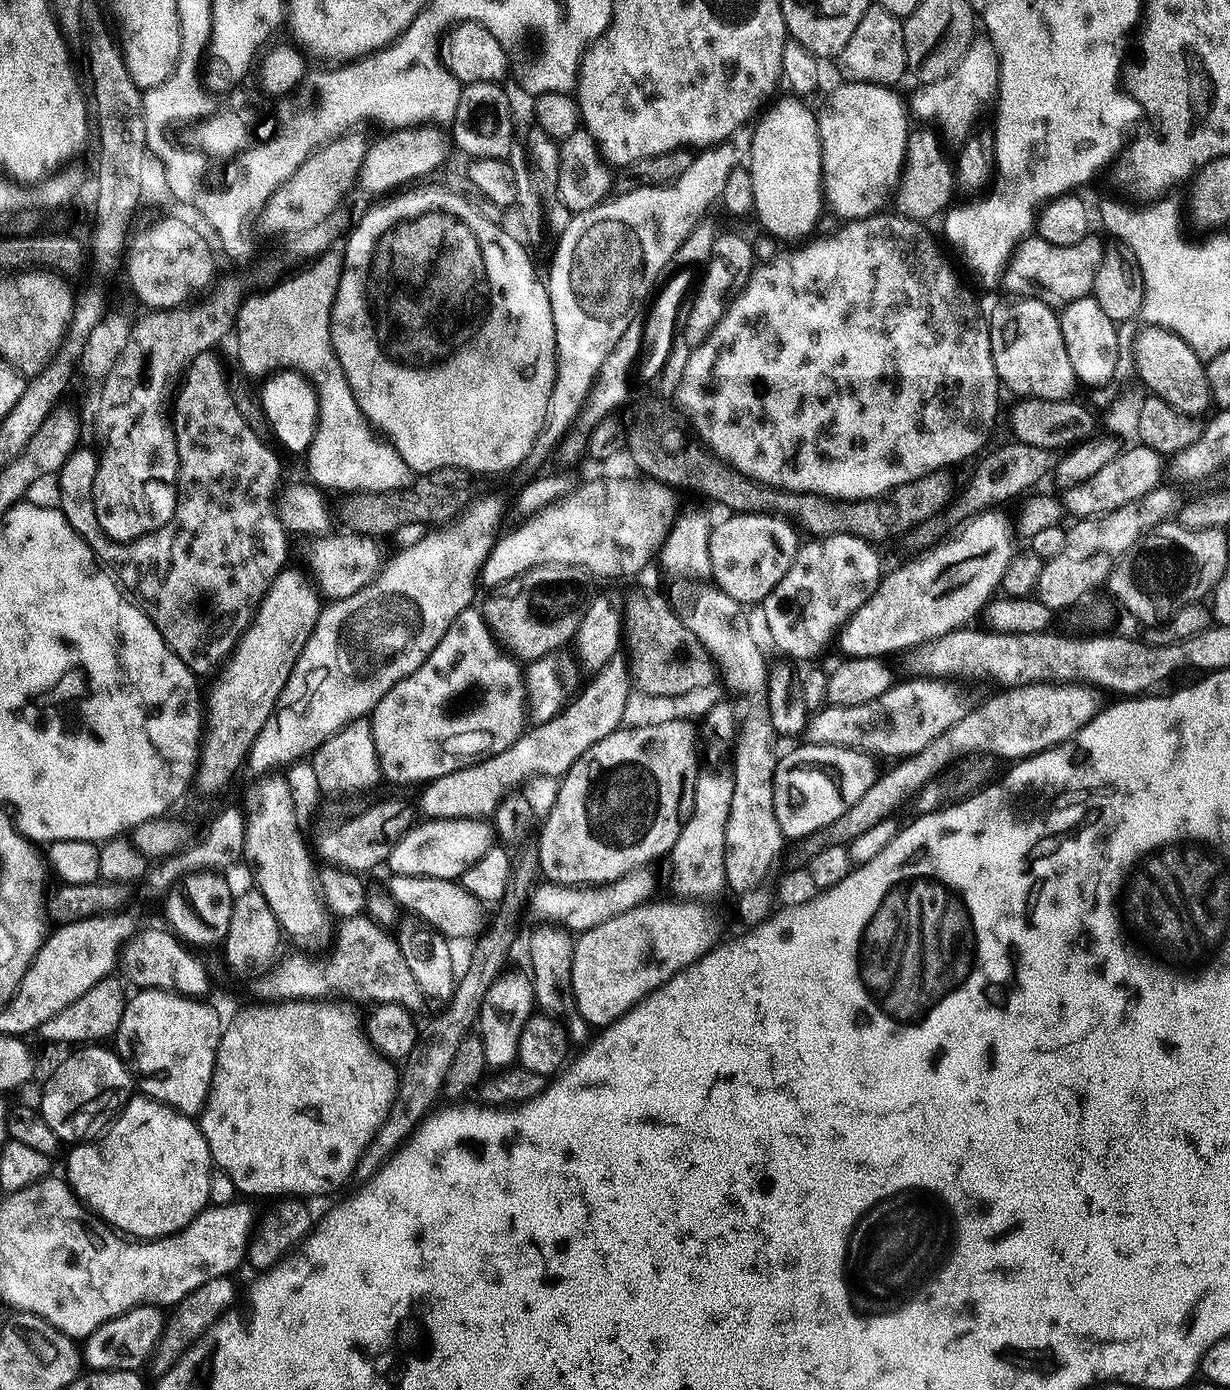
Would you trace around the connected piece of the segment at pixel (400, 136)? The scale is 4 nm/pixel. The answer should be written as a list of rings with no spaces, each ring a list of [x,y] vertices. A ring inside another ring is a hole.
[[[413,126],[411,128],[397,128],[389,131],[389,136],[380,136],[369,143],[366,158],[358,173],[358,188],[369,192],[372,196],[380,196],[383,192],[390,192],[394,188],[412,180],[429,176],[441,167],[444,154],[448,148],[444,145],[444,136],[436,126]]]

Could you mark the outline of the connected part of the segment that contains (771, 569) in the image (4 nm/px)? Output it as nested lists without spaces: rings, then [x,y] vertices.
[[[739,514],[725,515],[721,524],[713,523],[708,534],[709,573],[711,578],[716,579],[715,587],[719,591],[736,599],[740,605],[759,605],[782,580],[786,570],[792,565],[792,559],[796,557],[798,547],[797,529],[783,516],[763,516],[762,514]]]

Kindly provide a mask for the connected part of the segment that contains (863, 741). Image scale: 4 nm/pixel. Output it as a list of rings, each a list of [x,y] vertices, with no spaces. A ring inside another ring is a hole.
[[[907,678],[902,684],[893,683],[886,694],[874,698],[870,702],[862,702],[862,706],[834,706],[828,704],[821,706],[809,715],[804,724],[802,740],[805,744],[817,744],[818,746],[842,746],[843,748],[854,748],[861,751],[867,751],[875,754],[878,752],[891,758],[903,758],[918,754],[922,746],[934,742],[938,734],[950,730],[954,722],[958,722],[966,711],[966,703],[955,692],[955,687],[943,681],[937,681],[930,678]]]

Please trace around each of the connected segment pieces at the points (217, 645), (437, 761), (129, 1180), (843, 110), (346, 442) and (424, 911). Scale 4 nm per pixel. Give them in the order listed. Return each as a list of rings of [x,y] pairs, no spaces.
[[[211,350],[194,358],[174,396],[180,467],[176,480],[176,509],[165,525],[128,543],[109,538],[99,525],[94,508],[92,481],[97,457],[85,446],[77,447],[54,477],[60,491],[58,507],[66,522],[74,526],[101,565],[114,573],[121,589],[148,615],[150,622],[154,622],[166,646],[170,646],[170,650],[196,674],[208,672],[212,667],[215,669],[226,654],[231,653],[234,641],[247,628],[250,614],[256,611],[270,582],[285,567],[288,554],[288,536],[273,500],[278,490],[280,460],[260,441],[261,433],[255,432],[246,418],[242,418],[233,389],[228,389],[224,364],[215,354]]]
[[[466,607],[454,622],[450,622],[446,634],[442,634],[442,642],[434,646],[426,662],[422,662],[414,674],[392,687],[370,713],[370,729],[380,775],[392,784],[423,786],[434,778],[442,778],[442,774],[450,774],[467,764],[477,763],[489,754],[506,750],[525,727],[525,704],[521,665],[505,655],[492,639],[479,607]]]
[[[143,1094],[133,1095],[128,1103],[119,1109],[118,1115],[109,1123],[106,1131],[99,1137],[98,1142],[80,1142],[73,1148],[76,1149],[68,1156],[68,1173],[66,1173],[68,1185],[79,1197],[81,1204],[91,1209],[105,1224],[129,1238],[150,1240],[157,1236],[167,1236],[173,1232],[178,1232],[185,1228],[203,1208],[209,1207],[208,1195],[214,1175],[214,1163],[210,1150],[206,1146],[206,1138],[200,1132],[200,1125],[193,1117],[180,1112],[177,1108],[171,1108],[169,1104],[164,1104],[160,1100],[154,1100],[152,1097]]]
[[[840,82],[840,85],[818,108],[816,125],[820,131],[820,183],[822,200],[837,216],[837,221],[864,220],[877,215],[884,203],[889,203],[894,189],[904,171],[904,155],[908,153],[910,112],[900,101],[900,96],[891,87],[880,84],[853,84]]]
[[[256,294],[248,296],[241,305],[239,312],[234,317],[234,337],[236,336],[236,356],[240,359],[240,368],[248,376],[260,376],[259,378],[267,378],[281,370],[291,370],[299,372],[316,392],[316,429],[314,436],[308,447],[306,459],[308,459],[308,476],[307,479],[312,484],[319,486],[321,489],[337,488],[337,493],[351,494],[353,492],[389,492],[390,490],[398,490],[399,488],[407,488],[413,483],[414,470],[410,466],[406,466],[406,462],[398,454],[398,450],[394,450],[394,446],[387,440],[381,438],[374,433],[372,426],[362,414],[362,410],[358,406],[358,402],[354,398],[354,394],[350,390],[350,382],[346,382],[346,374],[342,370],[342,366],[336,357],[336,351],[332,348],[332,339],[330,338],[330,320],[332,319],[332,305],[328,300],[260,300]]]
[[[393,875],[392,881],[387,881],[386,887],[389,894],[396,900],[401,909],[416,916],[427,924],[433,932],[439,932],[449,941],[471,941],[480,936],[486,928],[485,905],[481,904],[474,894],[470,894],[460,885],[459,879],[447,880],[446,878],[398,876]]]

